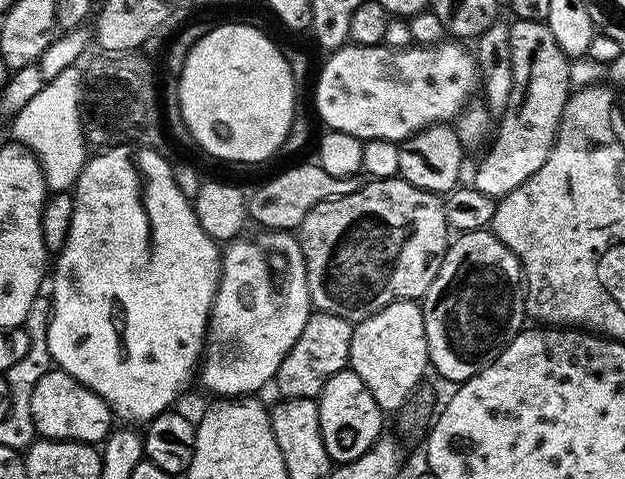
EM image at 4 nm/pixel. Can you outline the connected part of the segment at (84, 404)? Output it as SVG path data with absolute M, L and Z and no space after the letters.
M57 367L51 368L50 372L44 375L44 379L34 381L30 400L30 419L32 429L38 432L39 438L47 441L85 441L87 443L105 442L116 421L114 414L110 411L109 403L100 399L100 395L96 395L88 387L84 387L84 383L80 383L72 375L68 375L63 369Z

